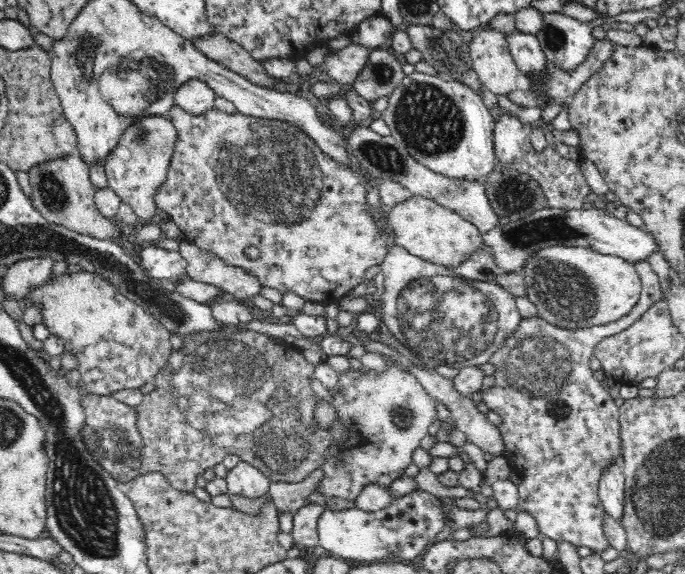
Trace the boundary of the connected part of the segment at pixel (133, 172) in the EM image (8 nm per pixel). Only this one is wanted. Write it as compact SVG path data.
M166 115L140 116L136 117L135 123L122 134L118 144L105 156L107 186L124 204L132 208L141 224L147 224L150 220L157 221L160 210L156 205L156 192L167 181L176 142L175 127Z

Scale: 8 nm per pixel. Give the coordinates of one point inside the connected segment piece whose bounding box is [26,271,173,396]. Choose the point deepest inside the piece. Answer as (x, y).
(118, 345)

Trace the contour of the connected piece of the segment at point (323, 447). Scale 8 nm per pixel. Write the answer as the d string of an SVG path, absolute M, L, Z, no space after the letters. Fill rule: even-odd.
M386 364L382 372L374 369L353 369L337 372L334 386L326 386L332 400L320 397L315 402L312 419L316 427L323 430L325 438L319 443L318 458L322 459L320 470L324 470L324 478L318 482L316 493L324 497L324 501L338 498L345 501L356 501L357 497L371 484L390 489L392 482L403 477L408 465L413 463L414 451L420 448L422 438L433 431L432 422L436 411L436 400L432 398L413 373L408 373L397 364ZM341 424L347 430L345 440L334 439L330 432Z

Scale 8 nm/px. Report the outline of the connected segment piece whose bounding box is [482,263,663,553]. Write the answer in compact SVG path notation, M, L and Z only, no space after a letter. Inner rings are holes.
M649 263L634 265L640 275L642 290L638 304L632 312L618 322L606 326L590 328L556 328L541 318L521 318L520 326L512 338L508 338L506 346L502 346L490 363L497 368L495 387L483 393L482 407L494 410L503 416L503 425L499 426L504 443L506 443L505 459L515 475L519 475L520 486L519 511L529 512L534 516L540 533L558 542L570 542L576 546L590 548L601 553L608 548L609 541L604 531L605 509L599 498L599 484L609 466L620 465L624 461L622 449L622 433L620 433L619 407L616 406L601 382L594 377L590 369L590 356L595 346L608 336L628 328L654 304L662 301L663 294L659 289L658 275L652 271Z

